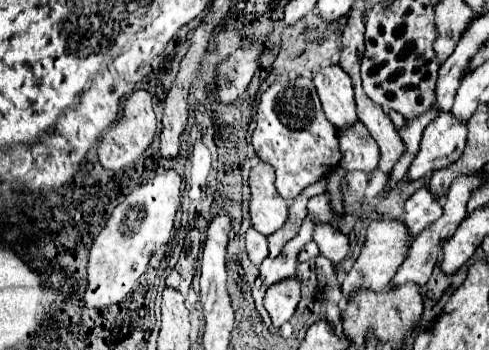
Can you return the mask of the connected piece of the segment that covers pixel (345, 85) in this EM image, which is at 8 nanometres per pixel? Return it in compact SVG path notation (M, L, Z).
M330 65L314 71L312 81L316 85L324 115L328 121L332 121L332 125L344 127L358 121L352 81L340 65Z

